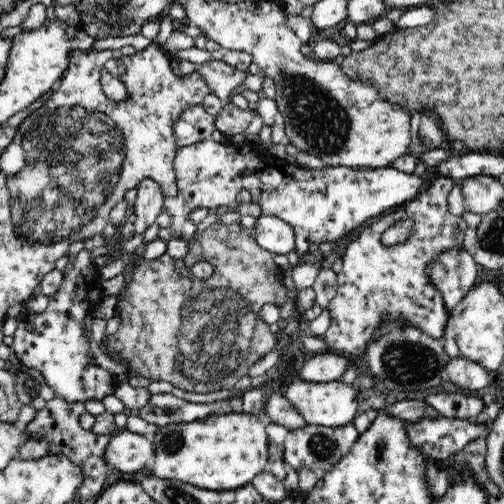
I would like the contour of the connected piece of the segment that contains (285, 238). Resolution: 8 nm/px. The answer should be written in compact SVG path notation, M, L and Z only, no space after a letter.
M260 215L254 230L258 245L274 255L288 254L295 250L294 230L278 217Z

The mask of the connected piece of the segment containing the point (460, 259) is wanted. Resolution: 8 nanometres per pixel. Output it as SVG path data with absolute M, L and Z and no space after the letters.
M463 247L444 251L427 268L427 275L439 288L448 314L474 286L476 274L478 263Z

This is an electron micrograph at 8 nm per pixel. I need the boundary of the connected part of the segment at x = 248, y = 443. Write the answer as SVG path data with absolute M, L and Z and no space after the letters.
M246 412L212 413L190 423L160 427L160 432L151 437L156 447L156 456L147 471L158 478L160 476L174 478L202 489L225 491L242 488L252 484L252 480L259 472L268 470L270 441L265 429L266 426L258 420L256 415Z

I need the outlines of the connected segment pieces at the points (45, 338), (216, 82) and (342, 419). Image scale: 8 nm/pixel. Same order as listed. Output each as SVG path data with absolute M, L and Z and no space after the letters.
M83 249L76 254L73 267L63 277L58 290L48 297L49 303L41 313L24 310L18 316L18 325L13 333L12 346L23 368L40 371L56 396L68 402L102 400L116 390L114 375L94 364L88 357L90 335L85 327L85 318L102 300L102 280L94 264L90 250Z
M176 58L182 75L198 73L206 80L211 93L216 94L223 102L231 98L232 91L248 80L248 72L234 68L223 60L212 59L204 64L194 64L186 59Z
M298 379L288 385L284 396L296 407L307 425L342 427L351 424L358 412L358 394L348 383L340 381L314 382Z

